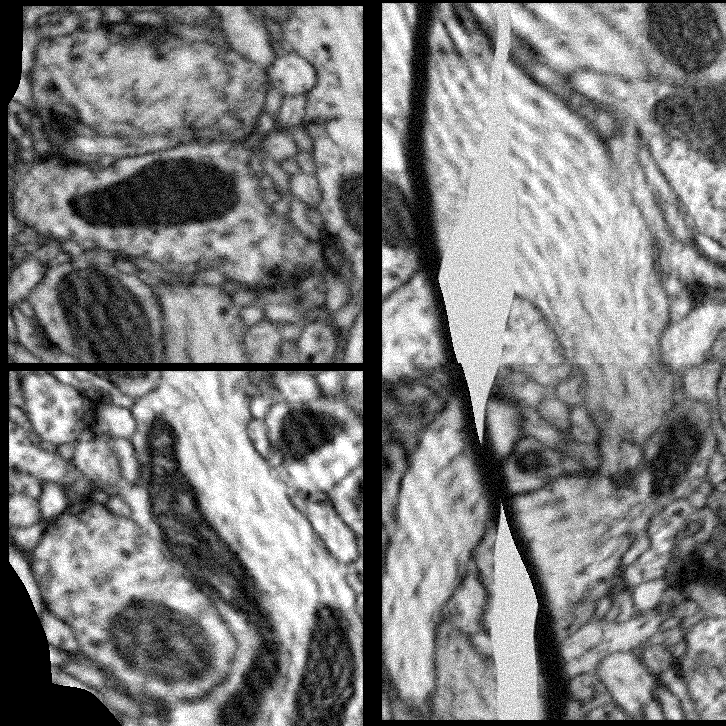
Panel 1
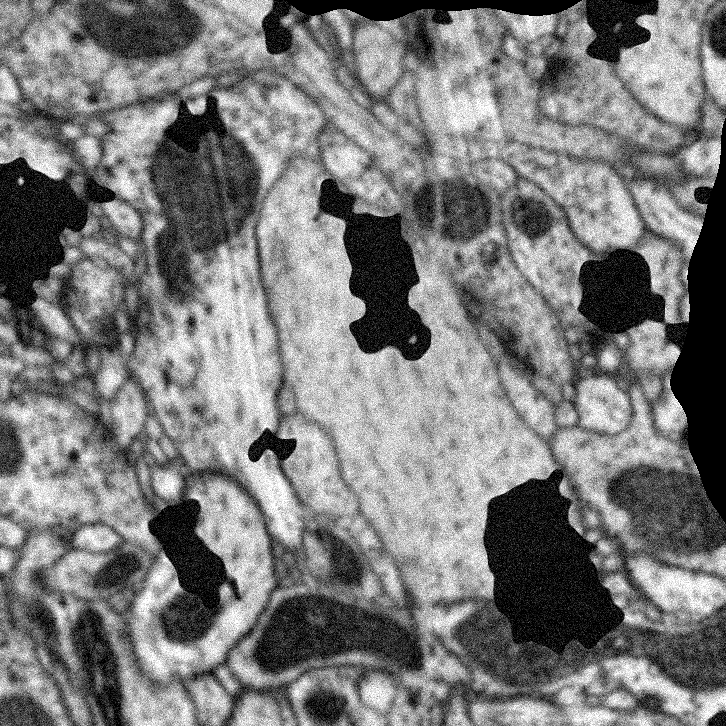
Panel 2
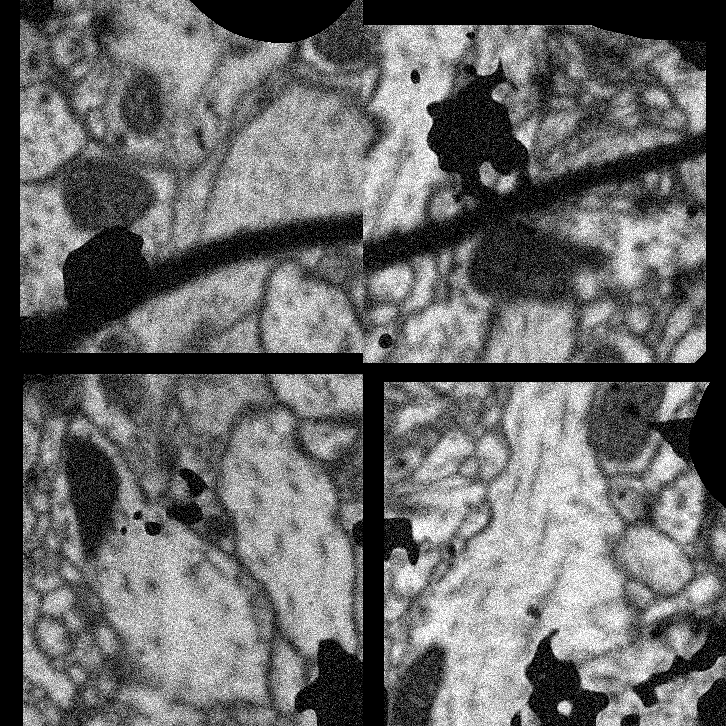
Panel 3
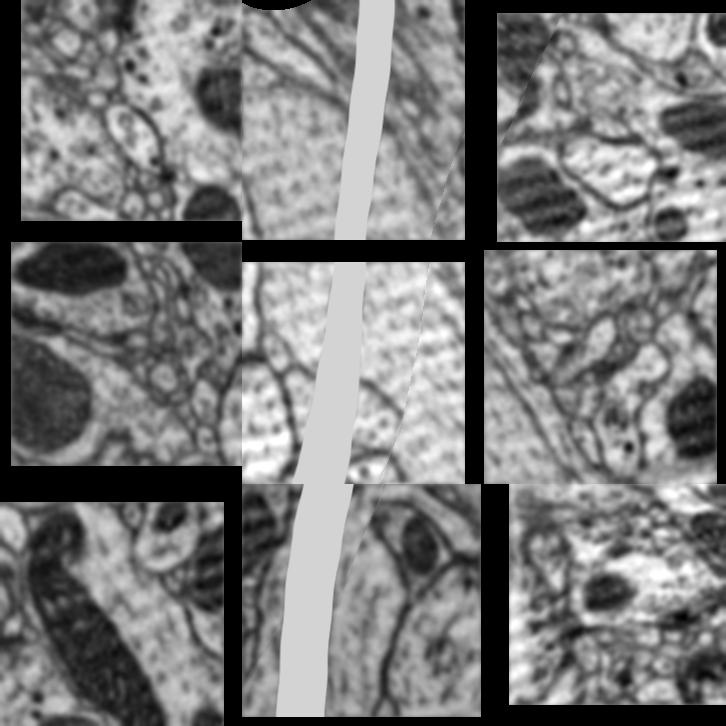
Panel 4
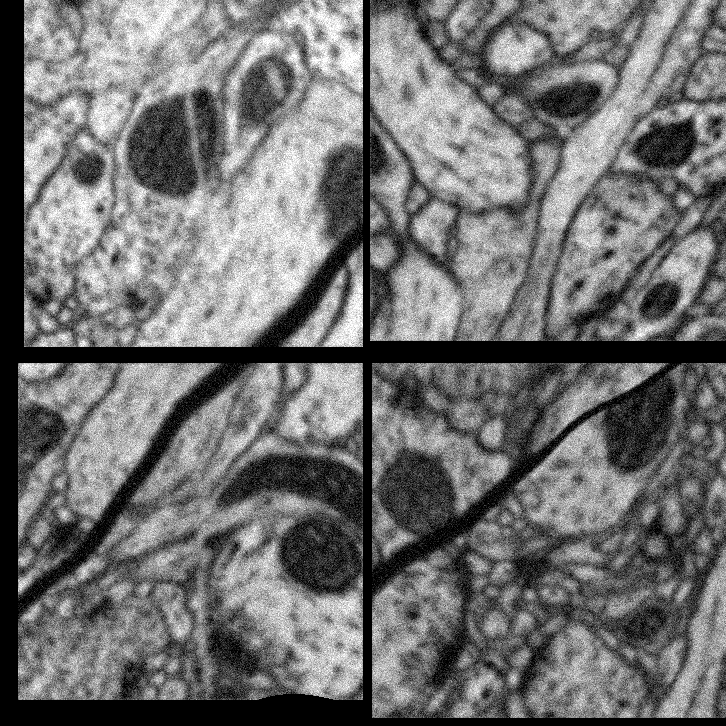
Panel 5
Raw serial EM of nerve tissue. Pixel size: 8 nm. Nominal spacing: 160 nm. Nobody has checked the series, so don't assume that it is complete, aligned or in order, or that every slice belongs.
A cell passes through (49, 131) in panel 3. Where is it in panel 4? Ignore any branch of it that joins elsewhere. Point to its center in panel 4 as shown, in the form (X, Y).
(620, 172)

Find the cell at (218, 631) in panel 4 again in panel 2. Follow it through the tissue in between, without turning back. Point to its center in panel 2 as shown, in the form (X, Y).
(212, 702)

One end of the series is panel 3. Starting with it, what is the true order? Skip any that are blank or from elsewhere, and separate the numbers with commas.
3, 1, 4, 2, 5

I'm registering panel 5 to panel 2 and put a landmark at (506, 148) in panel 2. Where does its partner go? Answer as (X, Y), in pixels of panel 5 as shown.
(115, 65)

